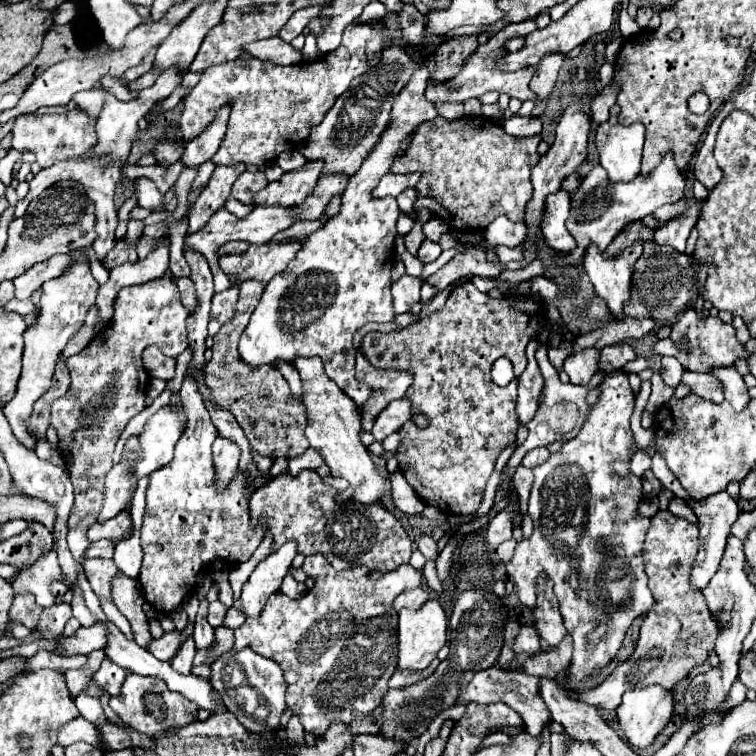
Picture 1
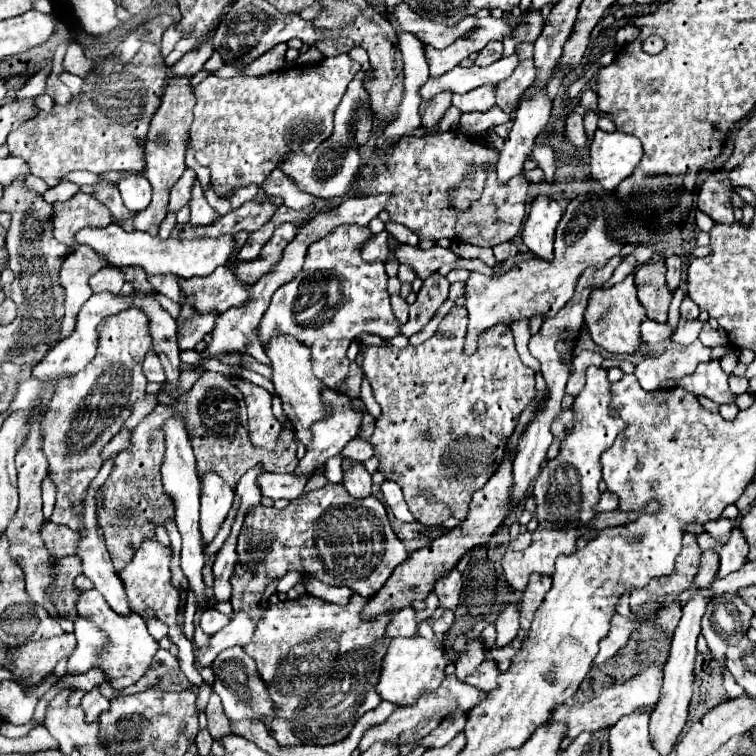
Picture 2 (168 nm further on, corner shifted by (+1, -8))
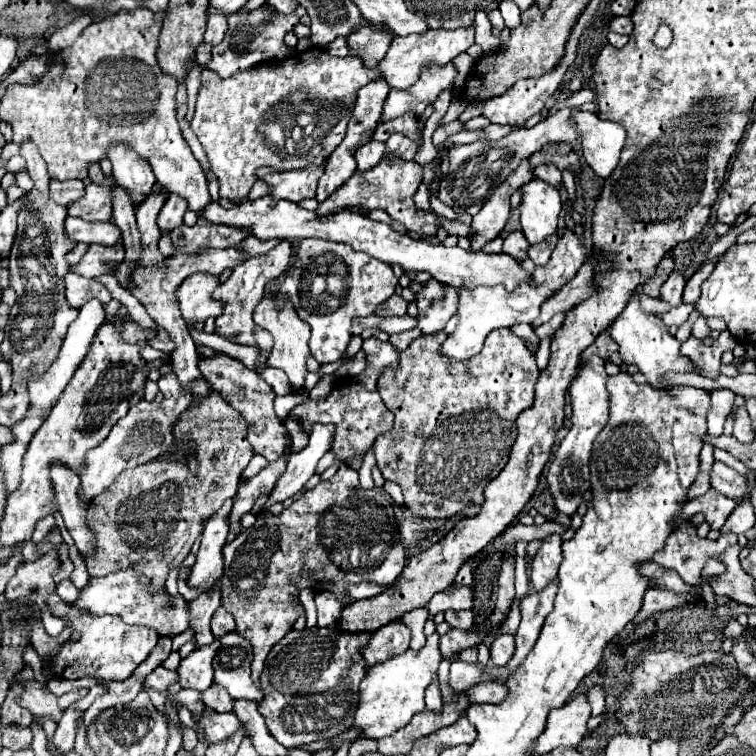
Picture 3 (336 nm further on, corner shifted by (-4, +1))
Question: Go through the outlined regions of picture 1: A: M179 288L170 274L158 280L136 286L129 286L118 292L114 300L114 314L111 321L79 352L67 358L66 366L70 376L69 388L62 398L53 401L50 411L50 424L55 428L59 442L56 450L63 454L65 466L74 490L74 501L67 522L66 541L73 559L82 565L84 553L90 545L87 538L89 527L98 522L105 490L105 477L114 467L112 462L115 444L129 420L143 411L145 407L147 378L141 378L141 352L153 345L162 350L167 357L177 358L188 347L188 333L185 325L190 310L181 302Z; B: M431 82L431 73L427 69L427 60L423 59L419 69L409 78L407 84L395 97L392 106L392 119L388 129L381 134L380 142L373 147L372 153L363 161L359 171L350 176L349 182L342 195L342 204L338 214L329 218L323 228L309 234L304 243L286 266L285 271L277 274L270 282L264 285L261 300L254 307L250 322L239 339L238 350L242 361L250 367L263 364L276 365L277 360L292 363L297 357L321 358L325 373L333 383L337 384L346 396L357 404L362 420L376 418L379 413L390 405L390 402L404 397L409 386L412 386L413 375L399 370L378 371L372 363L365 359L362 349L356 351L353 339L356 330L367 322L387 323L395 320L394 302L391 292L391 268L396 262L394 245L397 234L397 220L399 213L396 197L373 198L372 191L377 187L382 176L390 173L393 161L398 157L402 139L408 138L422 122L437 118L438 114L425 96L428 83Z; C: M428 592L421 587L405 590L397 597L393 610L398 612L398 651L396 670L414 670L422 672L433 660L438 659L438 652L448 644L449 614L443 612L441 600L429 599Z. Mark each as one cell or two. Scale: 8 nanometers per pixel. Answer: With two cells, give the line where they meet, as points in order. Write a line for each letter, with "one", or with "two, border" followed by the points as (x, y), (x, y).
A: one
B: two, border (356, 351), (355, 376), (372, 392), (367, 402), (362, 407), (358, 407)
C: two, border (428, 598), (416, 609), (405, 607), (398, 612)

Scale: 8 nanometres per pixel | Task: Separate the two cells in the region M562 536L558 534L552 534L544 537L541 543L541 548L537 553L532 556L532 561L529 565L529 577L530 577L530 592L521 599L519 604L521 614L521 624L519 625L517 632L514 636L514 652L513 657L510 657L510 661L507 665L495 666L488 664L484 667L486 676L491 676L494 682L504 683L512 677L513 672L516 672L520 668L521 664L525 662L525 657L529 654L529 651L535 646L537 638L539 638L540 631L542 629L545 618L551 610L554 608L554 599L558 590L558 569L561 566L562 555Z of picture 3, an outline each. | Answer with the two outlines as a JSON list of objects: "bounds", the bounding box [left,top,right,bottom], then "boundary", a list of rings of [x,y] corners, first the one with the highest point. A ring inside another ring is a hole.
[{"bounds":[529,534,562,590],"boundary":[[[552,534],[544,537],[541,548],[532,556],[529,565],[530,586],[532,590],[545,589],[545,586],[558,578],[558,569],[561,566],[562,536]]]},{"bounds":[484,578,558,683],"boundary":[[[558,578],[545,586],[545,589],[530,590],[519,604],[521,624],[514,636],[513,657],[507,665],[495,666],[488,664],[484,667],[486,676],[491,676],[494,682],[504,683],[512,677],[513,672],[525,662],[525,657],[535,646],[539,638],[545,618],[554,608],[554,599],[558,590]]]}]

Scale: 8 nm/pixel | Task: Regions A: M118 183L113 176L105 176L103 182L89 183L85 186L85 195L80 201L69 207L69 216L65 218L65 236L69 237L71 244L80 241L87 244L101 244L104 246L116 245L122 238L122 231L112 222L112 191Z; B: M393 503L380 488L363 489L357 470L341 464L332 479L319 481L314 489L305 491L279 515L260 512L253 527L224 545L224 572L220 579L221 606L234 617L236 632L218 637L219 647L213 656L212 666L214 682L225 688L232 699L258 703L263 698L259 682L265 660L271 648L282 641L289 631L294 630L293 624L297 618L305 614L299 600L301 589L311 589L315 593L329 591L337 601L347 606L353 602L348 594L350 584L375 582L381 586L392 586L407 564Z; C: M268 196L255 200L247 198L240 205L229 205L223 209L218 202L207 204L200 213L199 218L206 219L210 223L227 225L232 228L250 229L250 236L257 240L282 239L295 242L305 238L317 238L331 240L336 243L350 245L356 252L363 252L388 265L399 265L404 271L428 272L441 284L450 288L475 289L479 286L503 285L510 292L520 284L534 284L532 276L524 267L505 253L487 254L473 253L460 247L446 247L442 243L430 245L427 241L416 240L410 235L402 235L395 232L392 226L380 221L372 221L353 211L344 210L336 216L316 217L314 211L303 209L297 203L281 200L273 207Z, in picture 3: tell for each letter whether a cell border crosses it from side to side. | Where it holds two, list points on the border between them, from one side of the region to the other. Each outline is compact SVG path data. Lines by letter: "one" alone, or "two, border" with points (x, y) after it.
A: two, border (69, 216), (90, 221), (111, 220)
B: two, border (235, 632), (243, 637), (251, 647), (250, 675), (252, 680), (258, 685)
C: one

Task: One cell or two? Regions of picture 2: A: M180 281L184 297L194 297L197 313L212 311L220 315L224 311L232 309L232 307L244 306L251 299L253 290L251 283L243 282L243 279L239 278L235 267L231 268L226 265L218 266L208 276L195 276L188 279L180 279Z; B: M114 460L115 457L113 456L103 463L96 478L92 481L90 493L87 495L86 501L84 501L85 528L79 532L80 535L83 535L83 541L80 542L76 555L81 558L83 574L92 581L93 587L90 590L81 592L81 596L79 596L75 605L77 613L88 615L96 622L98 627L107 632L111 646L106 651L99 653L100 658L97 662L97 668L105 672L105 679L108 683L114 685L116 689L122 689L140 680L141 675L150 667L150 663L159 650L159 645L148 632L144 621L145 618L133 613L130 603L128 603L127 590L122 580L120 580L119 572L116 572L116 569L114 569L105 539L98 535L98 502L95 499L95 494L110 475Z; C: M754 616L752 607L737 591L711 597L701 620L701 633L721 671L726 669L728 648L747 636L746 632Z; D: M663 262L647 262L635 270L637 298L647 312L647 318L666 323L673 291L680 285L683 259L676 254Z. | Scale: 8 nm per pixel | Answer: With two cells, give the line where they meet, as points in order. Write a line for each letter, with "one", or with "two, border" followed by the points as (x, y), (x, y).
A: one
B: two, border (93, 586), (104, 600), (122, 616), (130, 615), (132, 612)
C: one
D: two, border (665, 263), (666, 283), (673, 290)

